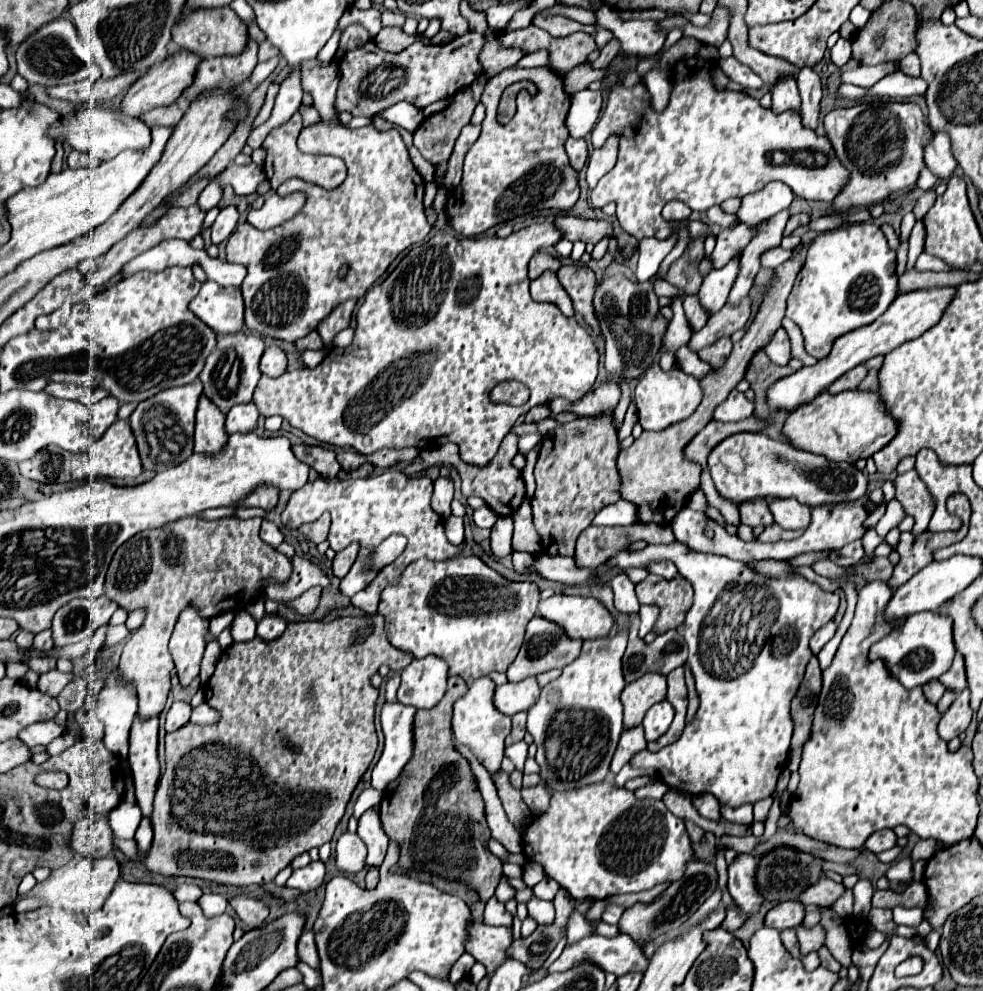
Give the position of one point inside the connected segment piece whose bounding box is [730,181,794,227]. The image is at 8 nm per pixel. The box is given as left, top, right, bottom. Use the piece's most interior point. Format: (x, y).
(756, 207)

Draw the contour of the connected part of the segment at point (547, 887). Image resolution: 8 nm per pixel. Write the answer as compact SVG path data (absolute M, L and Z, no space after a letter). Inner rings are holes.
M543 879L533 887L533 892L538 899L552 901L556 897L556 893L558 893L558 883L554 879Z

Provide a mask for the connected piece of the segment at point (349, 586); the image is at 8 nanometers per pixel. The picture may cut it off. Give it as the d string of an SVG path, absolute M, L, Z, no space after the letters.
M358 553L358 559L356 559L354 565L352 565L352 573L340 581L338 591L340 591L342 595L352 597L352 595L356 595L358 591L366 589L368 583L374 579L374 571L370 571L370 575L368 575L368 573L360 573L360 571L362 571L362 561L364 561L364 559L362 559L360 553Z

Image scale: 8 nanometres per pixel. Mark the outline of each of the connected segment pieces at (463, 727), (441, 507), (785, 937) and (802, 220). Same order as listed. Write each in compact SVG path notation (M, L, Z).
M488 677L476 679L468 685L468 691L454 703L452 711L452 731L454 739L458 743L464 743L472 749L472 753L482 761L482 765L494 773L500 769L500 763L504 759L504 739L510 733L510 717L504 717L494 705L492 705L492 693L494 693L494 681Z
M438 477L434 481L434 495L432 495L432 509L436 513L440 513L442 519L450 517L450 503L452 503L452 495L454 495L454 485L450 479Z
M794 929L782 931L780 937L782 937L782 945L788 949L788 953L790 953L792 957L800 959L800 947L798 947L798 941L796 941L796 931L794 931Z
M796 213L796 215L792 215L792 217L788 219L788 225L786 225L786 231L784 231L784 237L792 235L792 231L794 231L796 227L800 227L800 225L808 225L808 221L810 221L808 213Z

